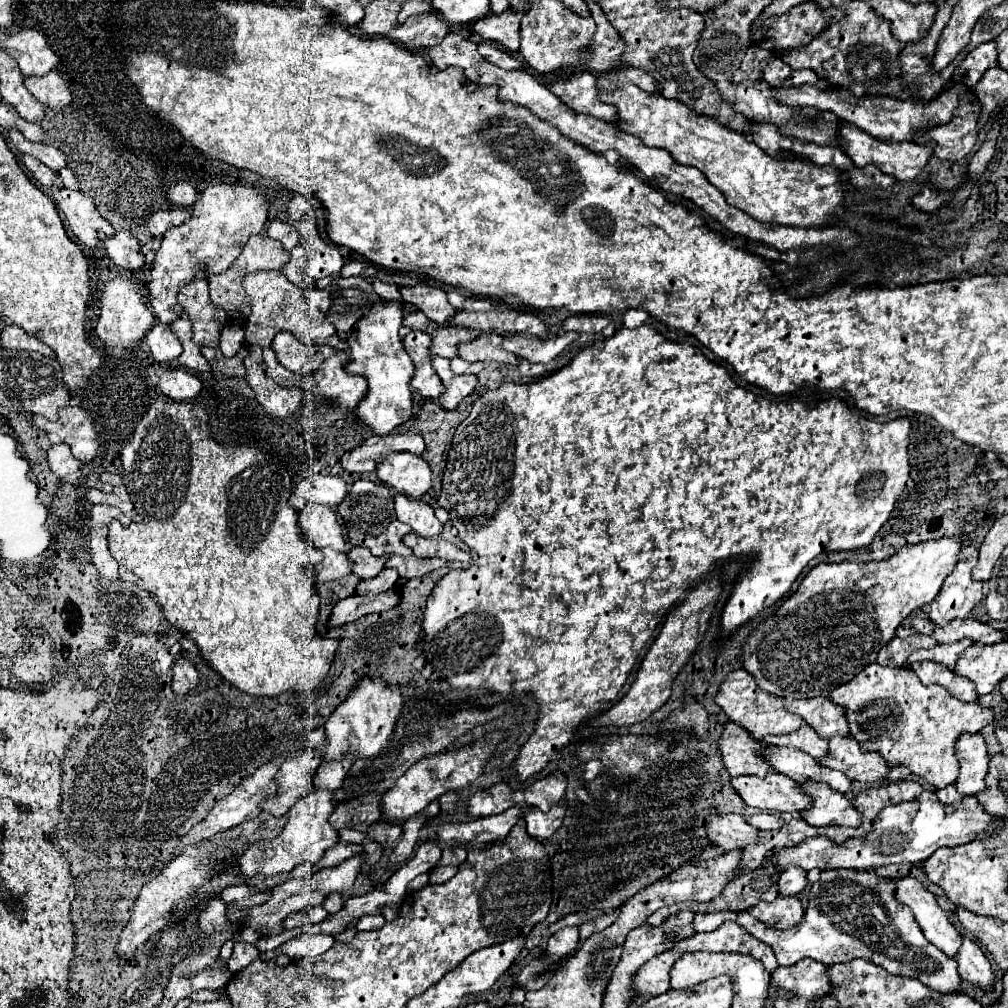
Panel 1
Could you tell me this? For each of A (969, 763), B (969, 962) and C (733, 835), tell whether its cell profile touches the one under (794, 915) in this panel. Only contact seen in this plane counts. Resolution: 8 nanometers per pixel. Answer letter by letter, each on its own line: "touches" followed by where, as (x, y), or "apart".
A: apart
B: apart
C: apart

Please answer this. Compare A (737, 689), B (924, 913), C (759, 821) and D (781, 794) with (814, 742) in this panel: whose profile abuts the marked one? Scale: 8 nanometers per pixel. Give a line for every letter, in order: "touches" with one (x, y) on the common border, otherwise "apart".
A: touches (783, 732)
B: apart
C: apart
D: apart

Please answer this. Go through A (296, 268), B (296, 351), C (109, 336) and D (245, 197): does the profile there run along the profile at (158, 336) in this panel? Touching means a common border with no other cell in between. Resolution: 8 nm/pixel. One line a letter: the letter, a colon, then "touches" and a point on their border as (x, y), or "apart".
A: apart
B: apart
C: touches (148, 331)
D: touches (162, 322)

